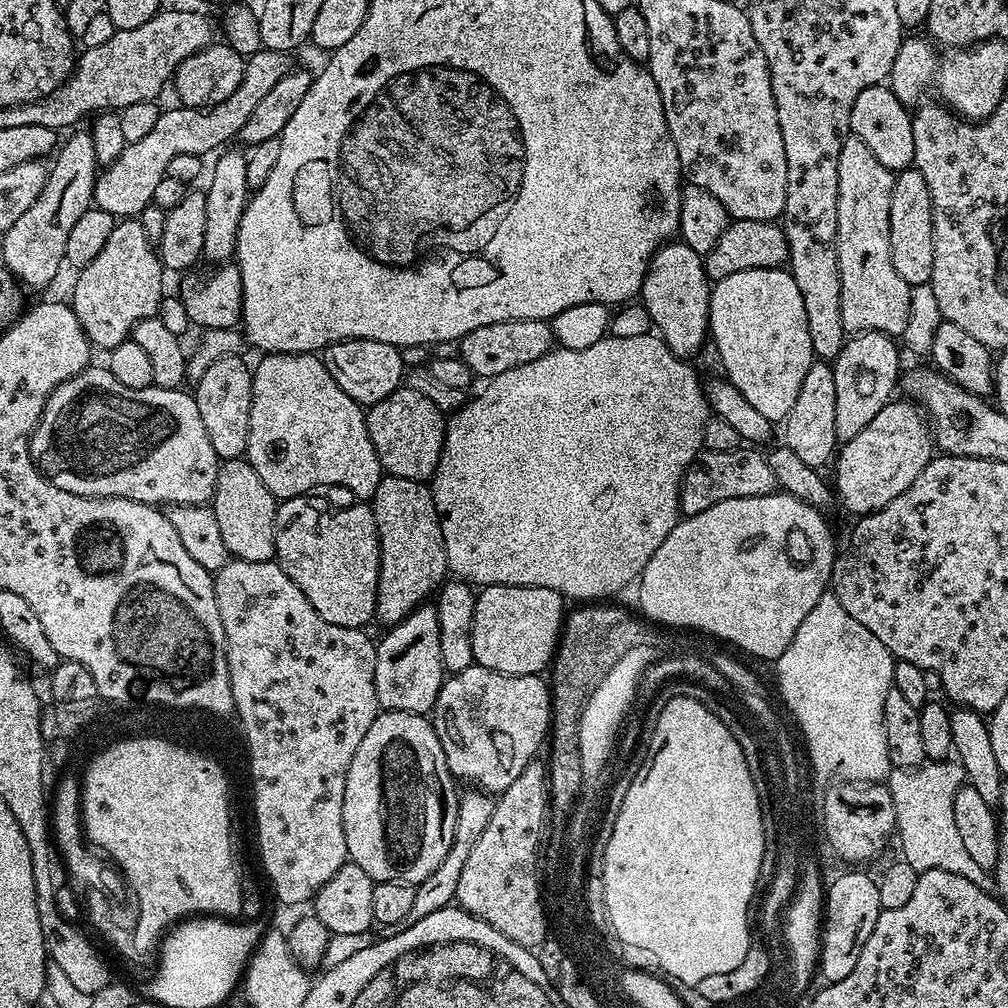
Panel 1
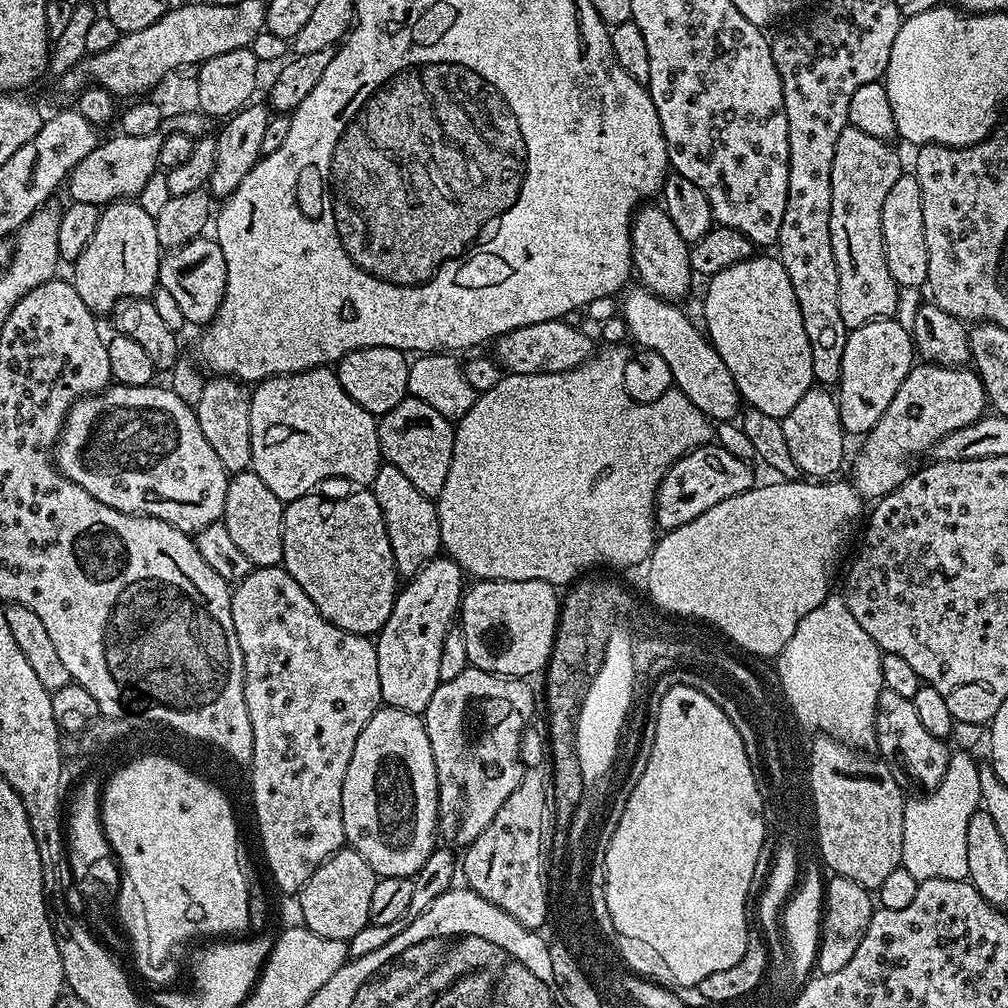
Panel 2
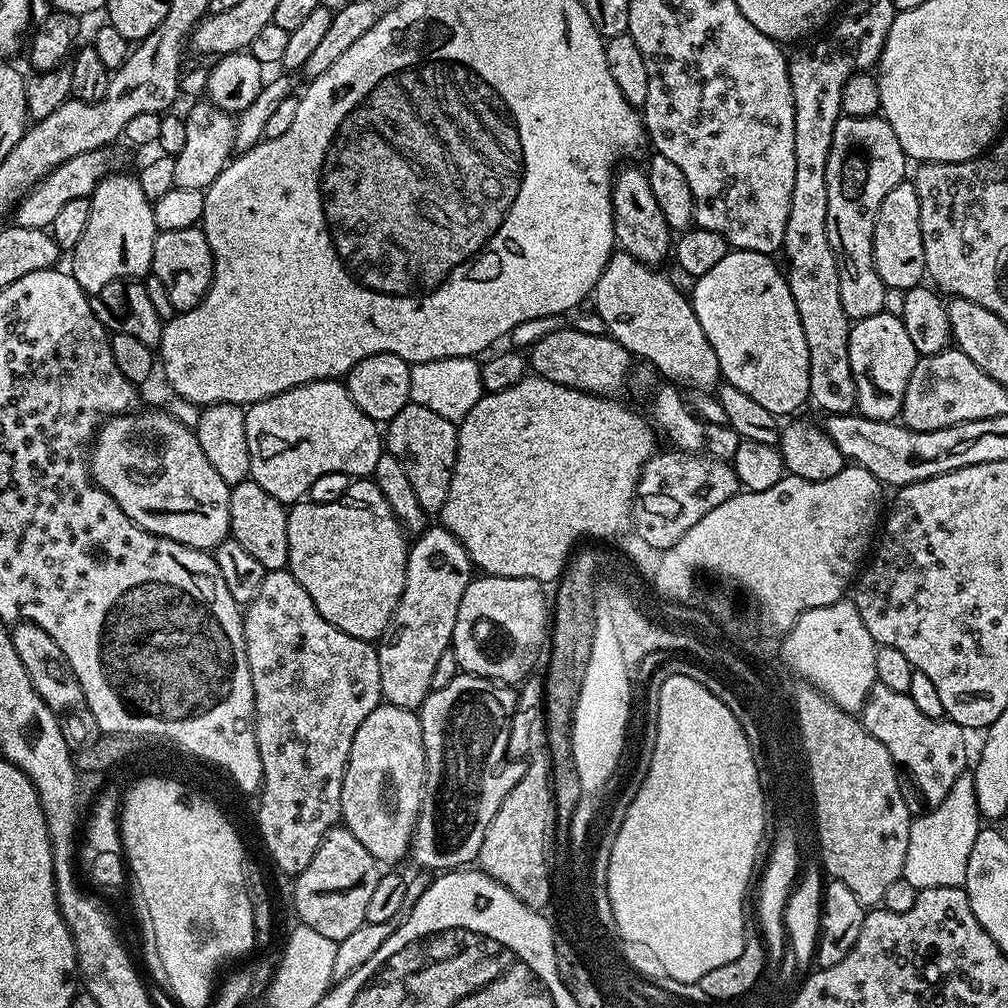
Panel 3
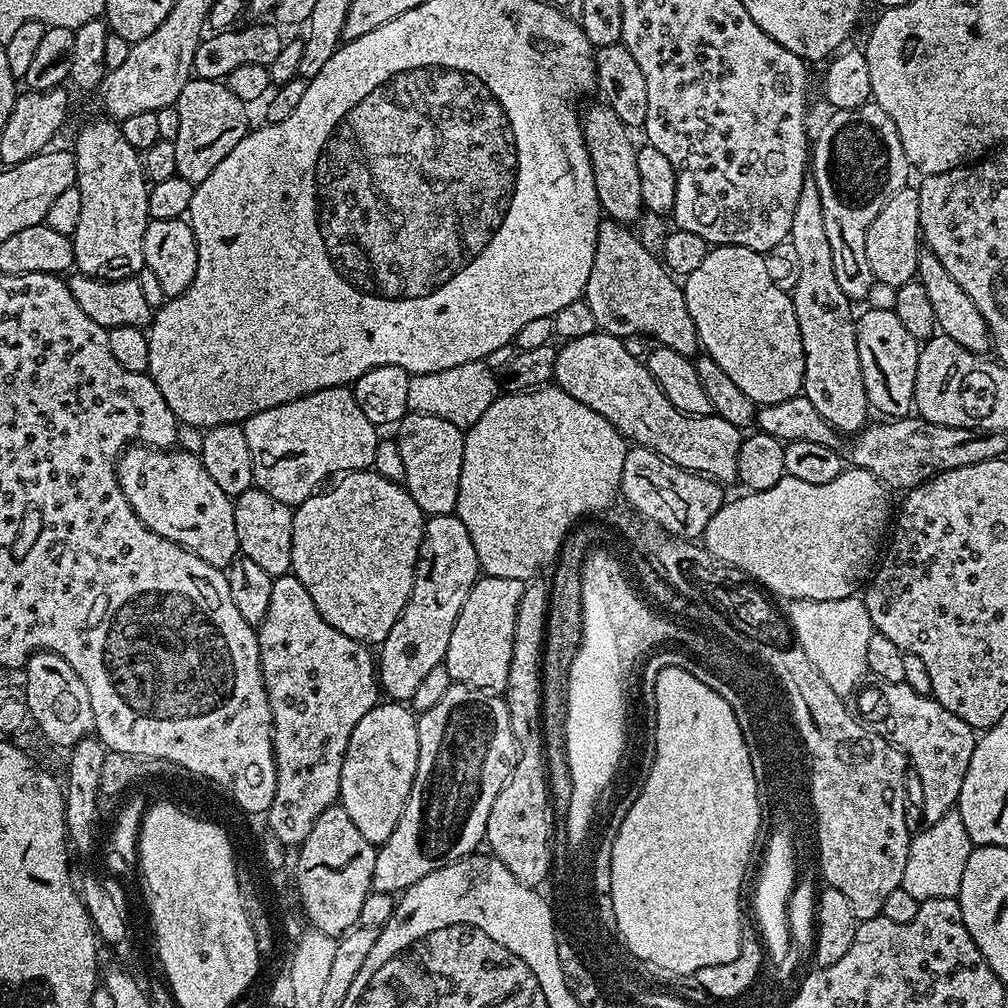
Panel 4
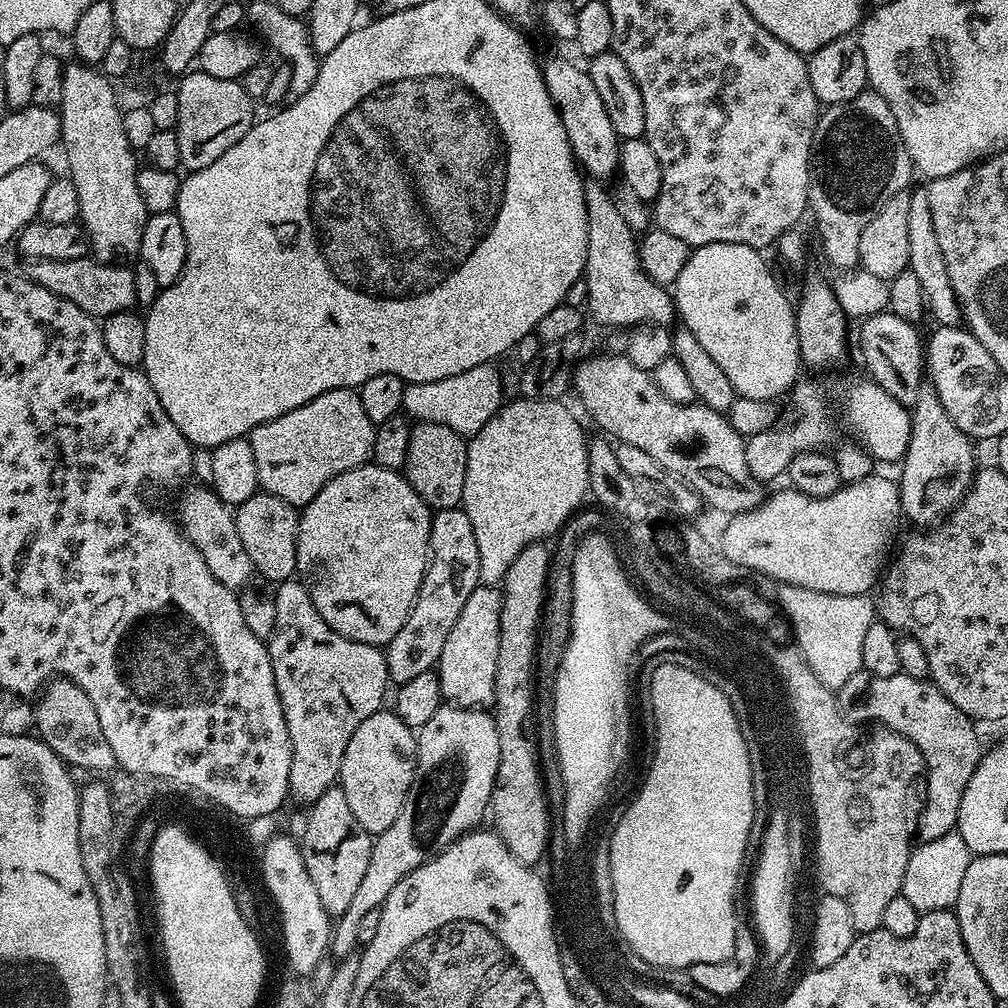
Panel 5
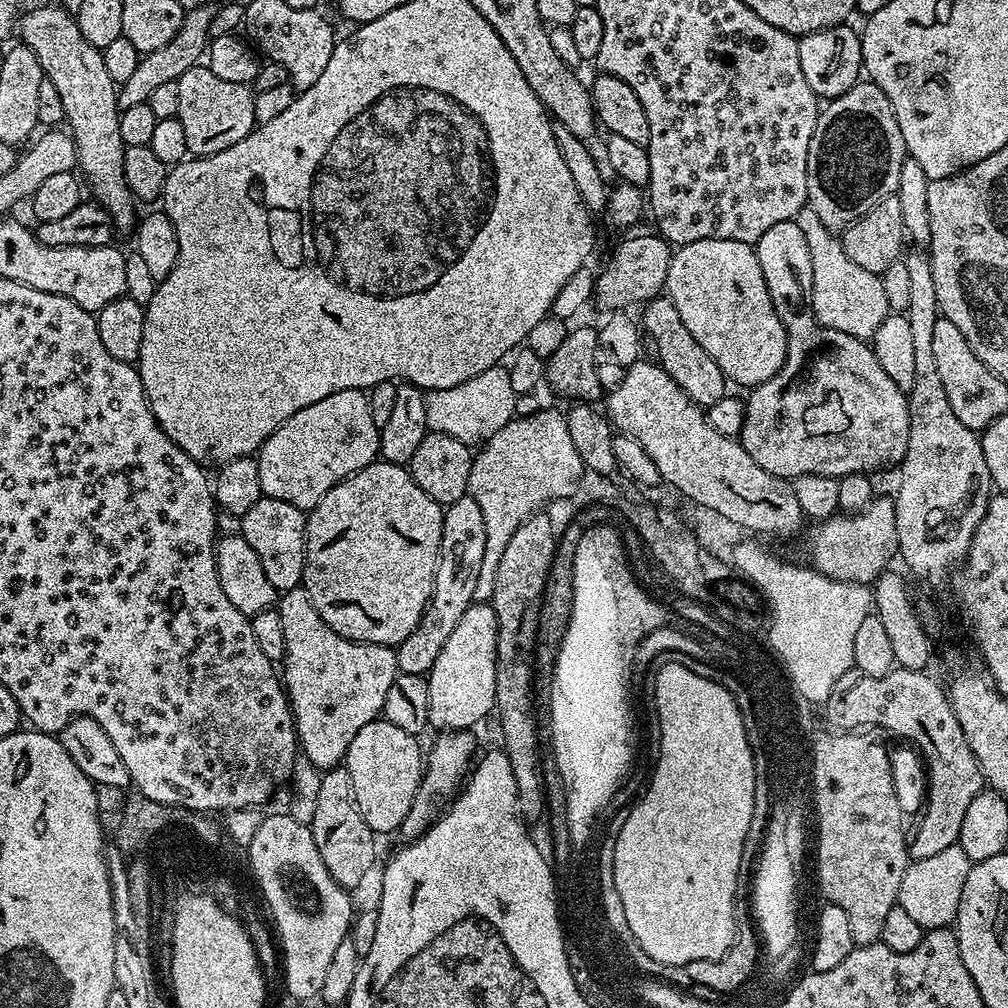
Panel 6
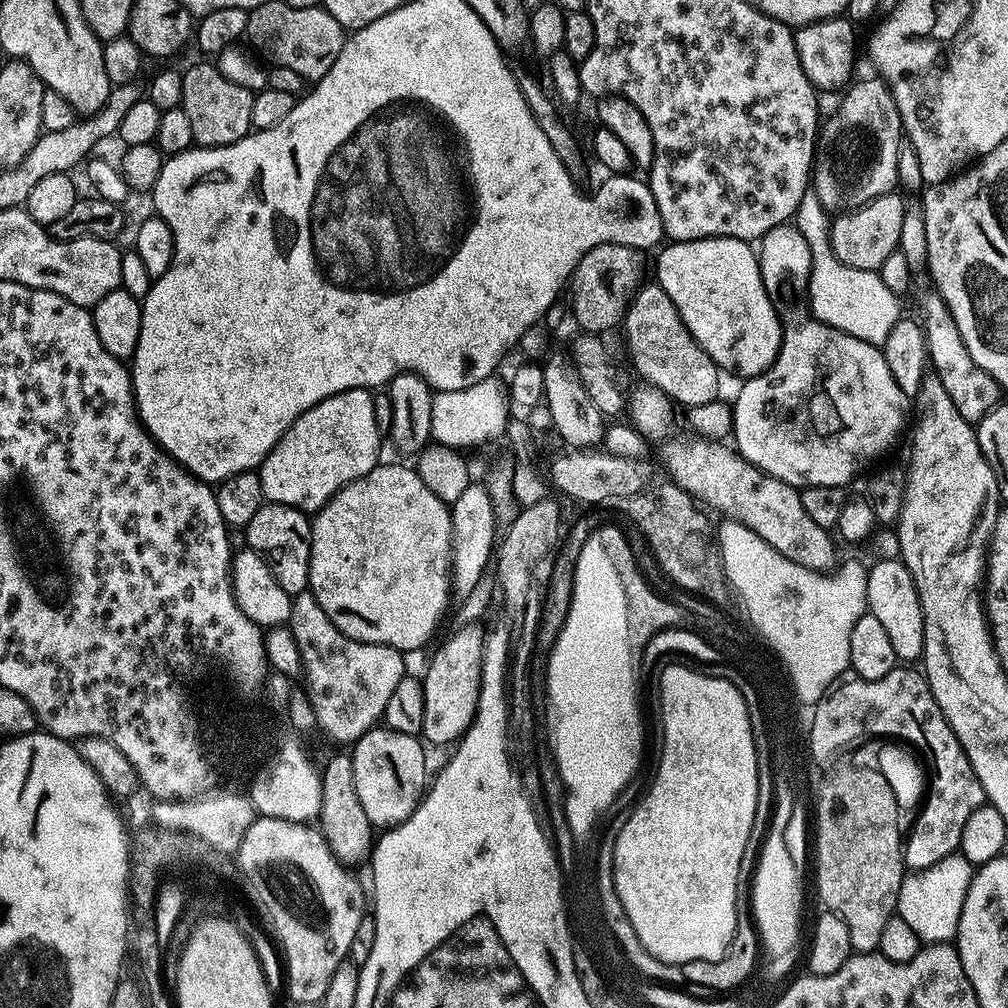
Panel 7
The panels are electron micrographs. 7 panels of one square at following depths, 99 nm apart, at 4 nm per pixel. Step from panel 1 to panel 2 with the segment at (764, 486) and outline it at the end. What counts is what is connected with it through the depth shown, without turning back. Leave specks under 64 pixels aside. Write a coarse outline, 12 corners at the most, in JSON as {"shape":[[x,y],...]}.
{"shape":[[709,442],[668,467],[656,527],[694,522],[757,483]]}

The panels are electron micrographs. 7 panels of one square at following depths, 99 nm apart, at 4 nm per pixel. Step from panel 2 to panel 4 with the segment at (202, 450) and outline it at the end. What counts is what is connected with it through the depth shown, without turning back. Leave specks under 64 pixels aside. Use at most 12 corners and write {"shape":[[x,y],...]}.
{"shape":[[133,443],[116,477],[154,534],[227,570],[233,497],[199,455]]}

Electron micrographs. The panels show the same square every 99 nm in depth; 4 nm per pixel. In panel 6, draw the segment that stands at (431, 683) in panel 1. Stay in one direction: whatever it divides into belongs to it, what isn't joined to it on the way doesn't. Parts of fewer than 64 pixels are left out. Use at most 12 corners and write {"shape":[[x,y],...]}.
{"shape":[[470,495],[444,508],[436,581],[400,672],[424,676],[474,603],[486,522]]}

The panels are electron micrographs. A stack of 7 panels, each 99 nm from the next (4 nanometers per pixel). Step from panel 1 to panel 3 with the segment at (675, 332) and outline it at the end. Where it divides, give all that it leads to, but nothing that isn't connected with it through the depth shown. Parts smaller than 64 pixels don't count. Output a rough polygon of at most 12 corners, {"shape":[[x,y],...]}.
{"shape":[[643,167],[612,178],[617,245],[660,266],[673,229]]}

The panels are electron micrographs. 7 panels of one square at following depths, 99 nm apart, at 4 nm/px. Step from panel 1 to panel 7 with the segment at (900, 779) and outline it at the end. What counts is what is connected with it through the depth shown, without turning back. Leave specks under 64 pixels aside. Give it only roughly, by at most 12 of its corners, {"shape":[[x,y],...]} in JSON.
{"shape":[[974,865],[905,875],[896,912],[925,945],[955,941]]}

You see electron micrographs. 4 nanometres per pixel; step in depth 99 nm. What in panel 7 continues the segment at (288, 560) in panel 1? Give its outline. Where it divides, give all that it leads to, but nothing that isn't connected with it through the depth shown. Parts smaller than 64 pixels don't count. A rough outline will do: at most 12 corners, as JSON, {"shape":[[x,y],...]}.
{"shape":[[377,463],[315,513],[308,588],[405,653],[454,592],[452,513]]}

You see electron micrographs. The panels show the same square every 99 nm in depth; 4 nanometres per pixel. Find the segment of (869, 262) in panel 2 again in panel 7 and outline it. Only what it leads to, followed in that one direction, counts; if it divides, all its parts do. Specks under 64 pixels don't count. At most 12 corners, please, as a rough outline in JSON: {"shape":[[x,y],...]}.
{"shape":[[858,81],[819,129],[810,184],[828,208],[897,187],[900,112]]}

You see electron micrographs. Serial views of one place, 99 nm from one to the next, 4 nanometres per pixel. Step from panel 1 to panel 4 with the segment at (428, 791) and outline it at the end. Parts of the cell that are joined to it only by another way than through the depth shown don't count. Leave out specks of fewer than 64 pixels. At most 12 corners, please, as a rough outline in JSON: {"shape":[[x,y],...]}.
{"shape":[[377,703],[346,746],[338,804],[394,834],[418,766],[416,721]]}

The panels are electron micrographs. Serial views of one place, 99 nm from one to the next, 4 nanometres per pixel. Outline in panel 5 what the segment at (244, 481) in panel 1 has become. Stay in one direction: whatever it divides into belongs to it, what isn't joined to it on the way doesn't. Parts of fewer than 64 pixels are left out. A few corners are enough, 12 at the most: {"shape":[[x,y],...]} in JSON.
{"shape":[[257,490],[235,505],[238,538],[265,580],[297,575],[300,512]]}

